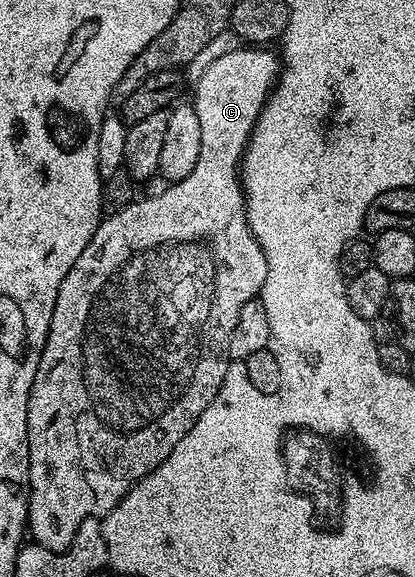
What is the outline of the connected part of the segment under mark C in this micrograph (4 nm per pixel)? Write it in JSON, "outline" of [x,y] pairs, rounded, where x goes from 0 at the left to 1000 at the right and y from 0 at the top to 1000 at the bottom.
{"outline":[[[576,83],[533,97],[516,111],[496,118],[482,135],[470,137],[472,165],[458,170],[458,182],[477,194],[477,215],[487,220],[487,263],[477,263],[477,284],[467,284],[467,298],[434,315],[412,317],[388,336],[366,336],[359,343],[337,343],[311,357],[292,360],[243,383],[241,393],[227,402],[217,423],[178,451],[169,471],[149,485],[149,499],[140,499],[140,520],[130,520],[130,548],[120,548],[120,575],[111,582],[106,608],[92,631],[92,645],[82,652],[82,666],[67,695],[67,809],[72,811],[72,839],[67,841],[67,908],[65,917],[82,931],[84,945],[106,946],[113,953],[159,953],[173,945],[178,929],[210,898],[241,898],[263,891],[277,877],[308,858],[320,842],[333,841],[347,827],[410,783],[419,783],[419,769],[467,742],[477,721],[506,707],[506,693],[525,686],[525,672],[535,672],[535,659],[545,659],[545,638],[554,626],[549,598],[554,575],[564,575],[564,562],[573,562],[573,548],[583,532],[624,511],[636,496],[646,459],[641,444],[612,409],[588,366],[588,326],[578,321],[578,281],[588,276],[588,262],[607,239],[607,224],[646,177],[646,166],[665,147],[680,107],[646,83]]]}

